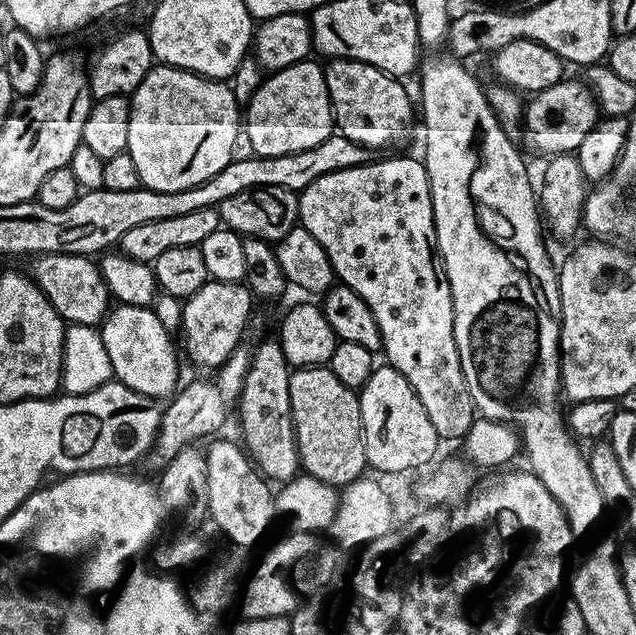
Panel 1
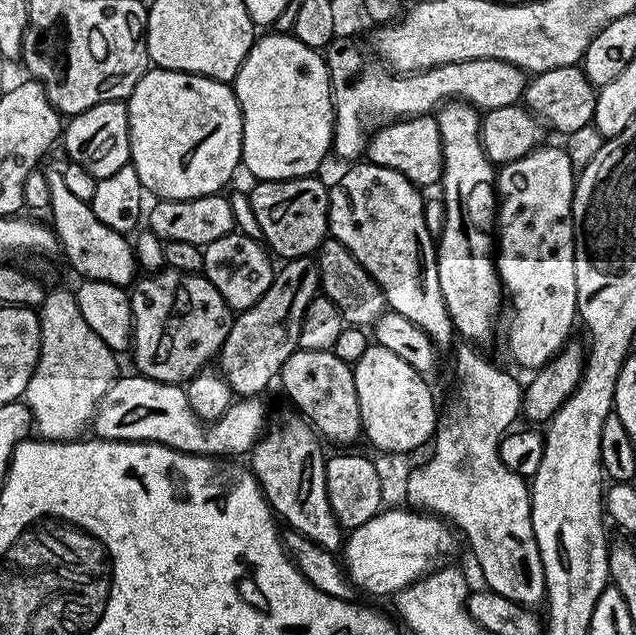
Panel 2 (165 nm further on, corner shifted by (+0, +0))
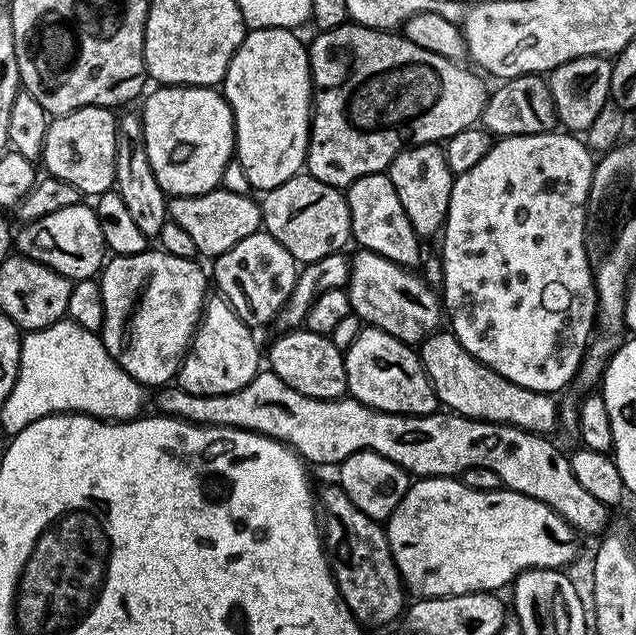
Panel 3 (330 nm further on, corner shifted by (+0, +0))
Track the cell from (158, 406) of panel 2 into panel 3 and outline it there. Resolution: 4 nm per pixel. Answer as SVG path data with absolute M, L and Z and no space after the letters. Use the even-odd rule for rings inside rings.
M261 370L242 390L230 394L190 394L179 386L164 386L156 396L157 413L176 416L191 424L209 424L215 428L241 428L282 441L295 450L300 459L312 464L339 466L350 454L373 452L390 458L413 477L459 477L471 468L494 470L501 485L509 492L526 494L546 502L550 510L572 525L579 533L600 534L609 527L609 505L598 502L574 478L571 459L547 435L527 432L512 424L475 420L451 410L437 410L425 416L407 416L383 412L351 398L319 400L298 394L286 386L278 374Z

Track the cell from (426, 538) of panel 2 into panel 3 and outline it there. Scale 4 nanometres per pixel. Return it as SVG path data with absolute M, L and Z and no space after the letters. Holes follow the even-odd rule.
M425 476L409 483L408 493L402 498L402 502L398 502L394 514L388 517L386 521L386 531L390 542L390 550L394 554L394 562L400 571L401 580L404 581L409 593L416 592L412 594L420 598L425 596L453 596L454 594L466 594L467 592L496 592L504 587L504 589L507 589L513 583L515 577L528 568L563 569L577 557L582 548L582 545L576 541L576 538L578 538L577 530L565 522L554 510L550 510L550 506L546 506L546 502L538 502L526 494L518 494L507 490L494 492L474 490L470 486L466 486L463 479L450 476Z

